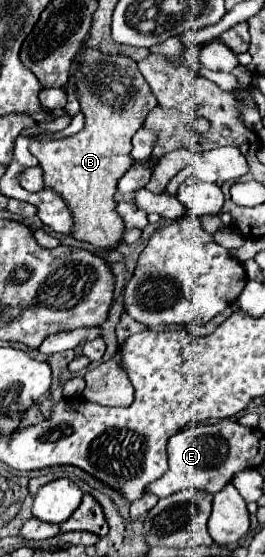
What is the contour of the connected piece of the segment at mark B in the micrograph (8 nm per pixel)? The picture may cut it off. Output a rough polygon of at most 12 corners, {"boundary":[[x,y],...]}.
{"boundary":[[88,49],[84,129],[34,141],[74,237],[118,247],[116,183],[158,101],[138,65]]}

